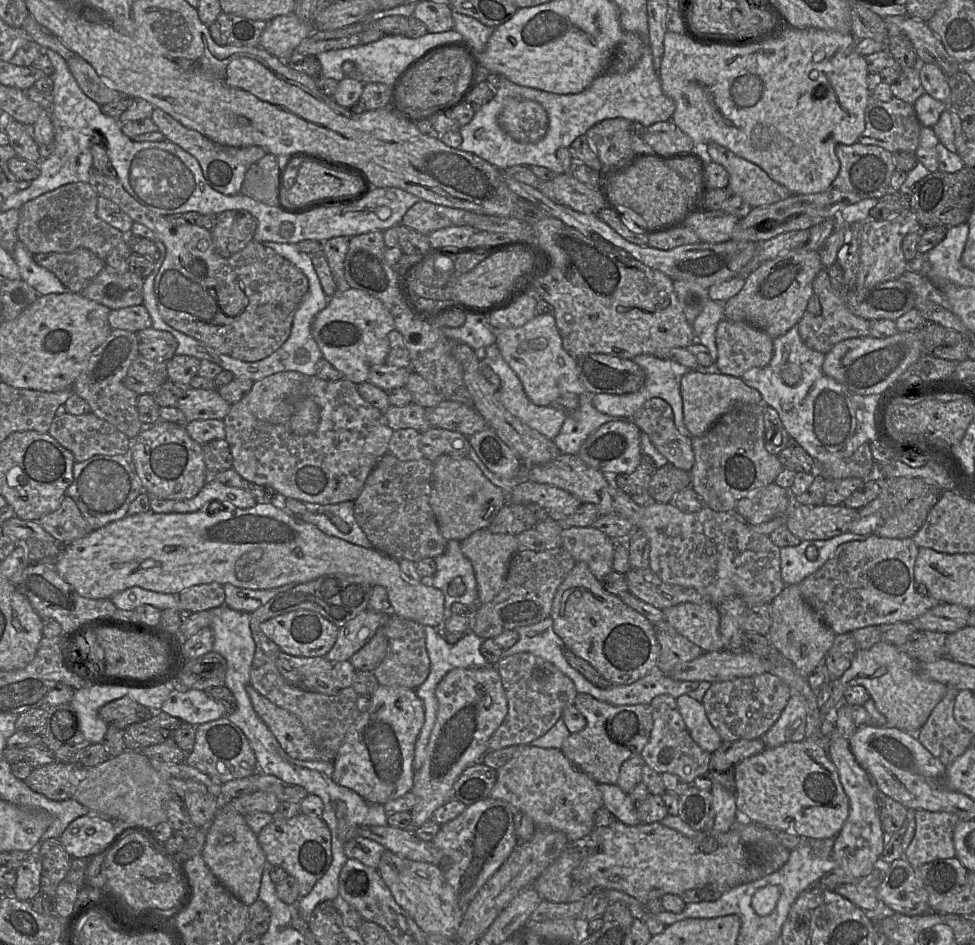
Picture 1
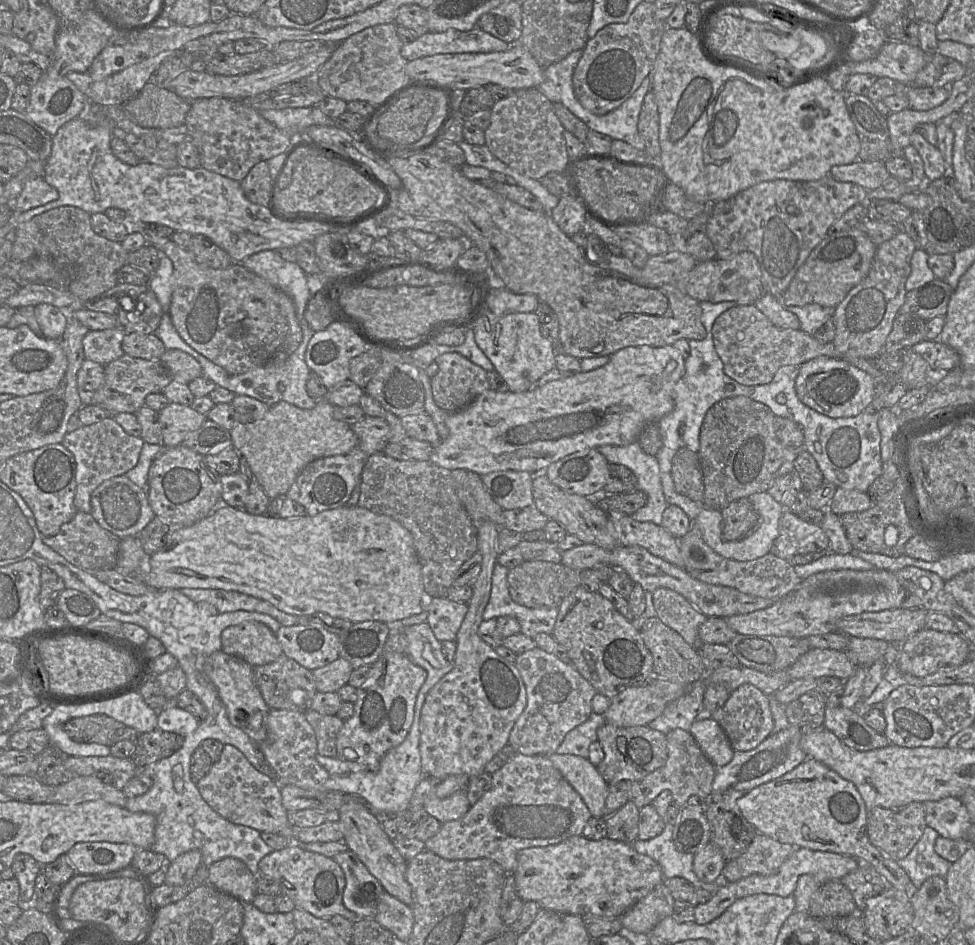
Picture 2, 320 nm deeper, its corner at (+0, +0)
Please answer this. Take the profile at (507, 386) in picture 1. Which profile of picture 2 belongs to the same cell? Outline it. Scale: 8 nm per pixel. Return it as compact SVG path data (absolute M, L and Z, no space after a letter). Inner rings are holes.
M629 346L618 350L610 356L609 361L602 367L589 372L579 372L573 376L551 381L543 386L533 386L524 392L496 392L487 390L477 396L467 407L453 413L447 413L445 423L448 437L435 445L435 450L429 461L445 469L467 469L480 476L499 470L525 471L531 474L542 473L546 468L559 459L584 449L596 449L603 445L626 446L637 440L642 429L649 423L658 422L674 409L674 388L685 374L685 362L681 354L673 346Z

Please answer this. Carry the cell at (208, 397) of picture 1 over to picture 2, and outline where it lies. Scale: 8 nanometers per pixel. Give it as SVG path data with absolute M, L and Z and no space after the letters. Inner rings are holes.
M169 403L158 412L162 429L162 446L172 448L183 444L184 439L199 429L207 416L196 412L192 407Z

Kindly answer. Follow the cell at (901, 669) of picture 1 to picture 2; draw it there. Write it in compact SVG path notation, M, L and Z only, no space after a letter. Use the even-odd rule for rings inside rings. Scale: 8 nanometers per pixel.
M807 758L790 772L755 787L739 798L737 805L759 834L797 848L846 855L869 864L889 887L904 892L910 900L917 890L897 862L870 843L867 809L853 783L815 759Z

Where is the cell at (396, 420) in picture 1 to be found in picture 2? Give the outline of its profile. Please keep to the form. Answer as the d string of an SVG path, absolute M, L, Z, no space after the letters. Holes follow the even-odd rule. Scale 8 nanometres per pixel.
M365 415L351 427L358 438L358 447L367 456L383 451L388 443L390 427L383 417Z

